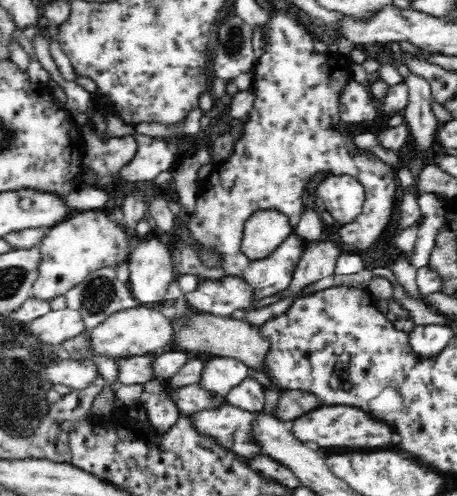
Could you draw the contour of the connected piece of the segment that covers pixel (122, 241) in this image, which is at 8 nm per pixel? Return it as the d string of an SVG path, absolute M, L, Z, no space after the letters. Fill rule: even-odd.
M94 209L75 213L70 219L47 229L39 244L38 278L32 284L32 296L52 299L62 296L70 288L80 284L90 272L102 267L116 268L118 262L127 260L129 246L139 241L136 234L122 229L116 221L110 220L102 210Z

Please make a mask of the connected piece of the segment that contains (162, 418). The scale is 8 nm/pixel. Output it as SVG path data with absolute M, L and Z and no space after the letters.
M157 379L143 384L141 403L147 410L151 425L164 434L178 420L178 406L168 399L163 383Z

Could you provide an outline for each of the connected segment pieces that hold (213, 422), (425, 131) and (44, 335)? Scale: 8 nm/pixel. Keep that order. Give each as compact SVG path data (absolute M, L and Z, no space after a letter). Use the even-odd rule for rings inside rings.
M226 404L191 414L191 418L202 434L209 434L228 450L253 459L262 455L261 446L253 436L253 424L261 414L262 411L250 412Z
M412 73L405 79L405 84L410 92L410 100L404 108L404 123L408 125L419 148L417 152L434 151L434 138L440 125L431 109L430 84L422 76Z
M68 307L60 310L51 309L29 323L30 332L52 346L60 345L85 331L82 315Z

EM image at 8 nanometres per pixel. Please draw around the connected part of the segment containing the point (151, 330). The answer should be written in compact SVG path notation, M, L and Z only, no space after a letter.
M141 303L134 308L118 310L109 316L102 324L91 330L93 354L101 354L108 358L114 356L133 356L142 358L148 352L157 352L172 349L174 345L175 327L174 319L168 318L154 305Z

